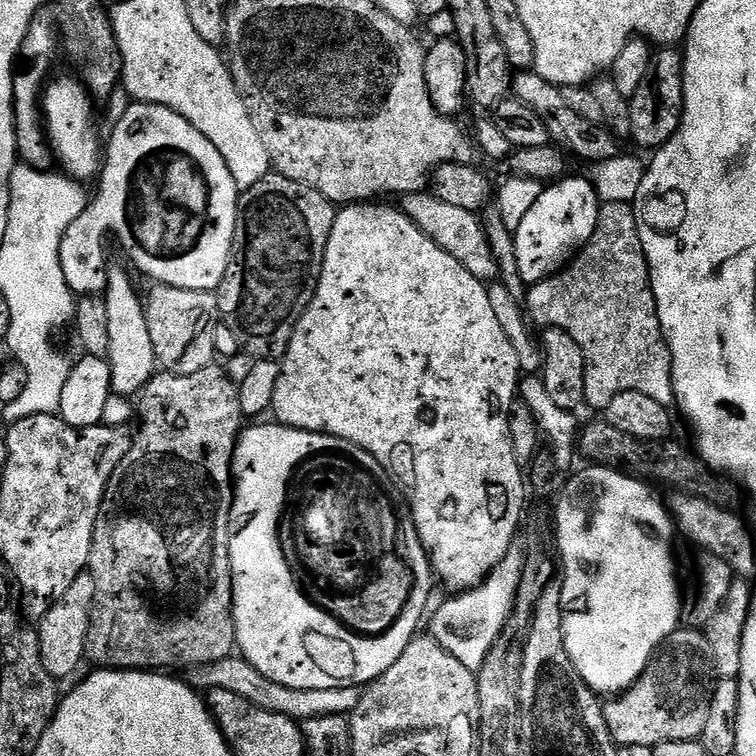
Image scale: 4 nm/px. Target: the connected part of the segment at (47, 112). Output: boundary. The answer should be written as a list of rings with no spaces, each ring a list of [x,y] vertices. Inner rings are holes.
[[[60,76],[57,80],[47,81],[42,92],[42,123],[53,157],[65,168],[61,169],[73,181],[95,181],[102,168],[102,140],[96,137],[96,120],[92,117],[94,100],[83,83],[73,76]]]

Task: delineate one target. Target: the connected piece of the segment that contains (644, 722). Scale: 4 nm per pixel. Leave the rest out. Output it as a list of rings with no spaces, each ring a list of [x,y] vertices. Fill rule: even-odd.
[[[683,626],[669,634],[657,648],[646,670],[631,688],[603,705],[606,726],[621,749],[657,748],[662,742],[699,740],[706,730],[712,690],[718,677],[703,631]]]

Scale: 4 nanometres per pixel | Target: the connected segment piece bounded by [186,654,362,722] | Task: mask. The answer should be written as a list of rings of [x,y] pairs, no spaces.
[[[239,654],[222,658],[222,662],[210,662],[197,668],[189,668],[186,680],[191,687],[203,690],[205,693],[213,692],[216,688],[230,690],[246,702],[254,702],[254,706],[262,706],[270,714],[284,714],[286,718],[297,722],[313,720],[319,716],[348,716],[361,702],[362,692],[359,687],[335,688],[334,690],[290,690],[278,682],[270,682],[250,662]]]

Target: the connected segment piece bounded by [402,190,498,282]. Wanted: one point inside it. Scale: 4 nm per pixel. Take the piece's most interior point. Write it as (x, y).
(460, 232)

